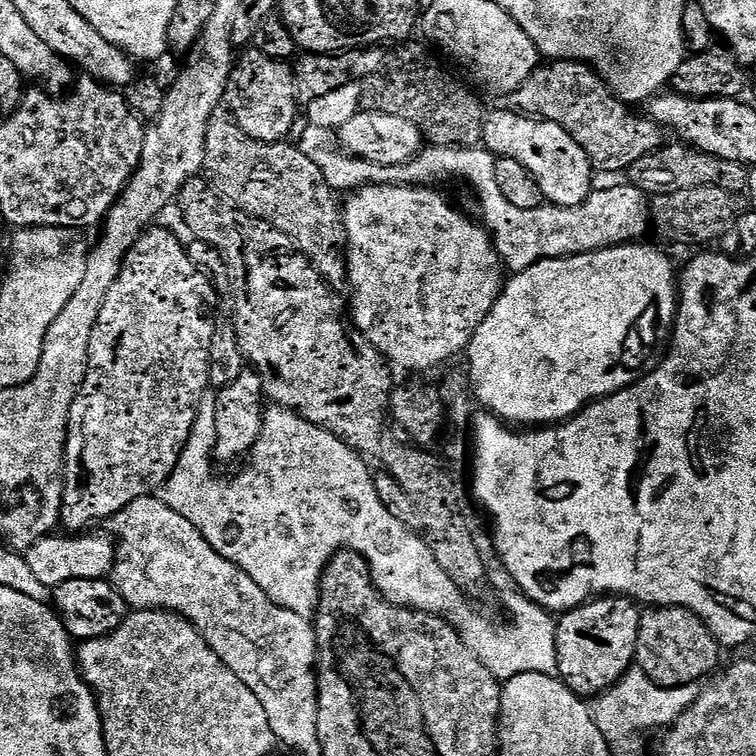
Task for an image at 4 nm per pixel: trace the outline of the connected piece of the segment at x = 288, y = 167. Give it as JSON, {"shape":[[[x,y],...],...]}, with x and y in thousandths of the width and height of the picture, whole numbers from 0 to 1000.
{"shape":[[[287,151],[280,155],[272,175],[270,210],[274,231],[283,239],[284,247],[291,250],[291,255],[300,265],[312,269],[328,286],[351,291],[354,302],[366,302],[373,310],[382,312],[409,344],[418,347],[422,345],[422,339],[444,339],[448,333],[451,337],[458,328],[452,270],[446,255],[433,243],[426,225],[410,209],[405,209],[390,189],[353,190],[337,185],[319,172],[311,157],[295,159],[294,153]]]}

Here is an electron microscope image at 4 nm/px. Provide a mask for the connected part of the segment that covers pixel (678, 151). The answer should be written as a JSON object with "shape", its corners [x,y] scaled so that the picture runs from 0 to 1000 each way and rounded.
{"shape":[[[903,188],[880,189],[868,201],[861,201],[854,209],[839,214],[833,224],[835,242],[848,249],[854,257],[877,257],[897,251],[918,251],[923,246],[950,246],[962,254],[975,257],[988,255],[991,224],[975,212],[962,212],[926,201]]]}

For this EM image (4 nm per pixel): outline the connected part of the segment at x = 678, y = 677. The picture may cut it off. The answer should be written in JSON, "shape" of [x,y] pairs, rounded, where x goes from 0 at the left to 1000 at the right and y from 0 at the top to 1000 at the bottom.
{"shape":[[[862,802],[848,813],[840,877],[870,907],[907,910],[925,906],[930,894],[942,888],[946,890],[954,882],[952,862],[955,853],[934,821],[910,804]]]}

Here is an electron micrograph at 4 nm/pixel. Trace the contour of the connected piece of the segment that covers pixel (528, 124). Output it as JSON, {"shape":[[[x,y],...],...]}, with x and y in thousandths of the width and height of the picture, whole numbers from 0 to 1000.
{"shape":[[[681,146],[671,147],[647,147],[644,149],[640,160],[639,194],[644,196],[652,208],[690,214],[690,220],[696,220],[698,229],[712,241],[712,246],[717,251],[724,269],[753,275],[754,272],[765,272],[770,266],[776,263],[786,253],[786,242],[783,243],[786,218],[778,210],[778,201],[770,198],[766,188],[742,164],[734,164],[726,159],[712,159],[702,153],[694,153]]]}

